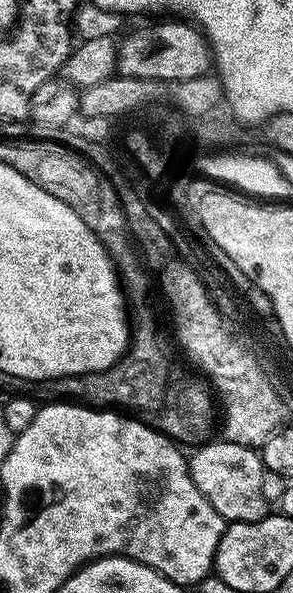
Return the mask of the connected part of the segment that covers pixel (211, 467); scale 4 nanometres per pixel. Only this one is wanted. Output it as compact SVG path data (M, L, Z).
M215 438L210 442L203 442L190 453L189 467L191 477L205 494L209 506L221 514L224 521L257 522L269 514L269 503L262 490L262 476L264 474L263 457L254 448L235 445L224 438Z

